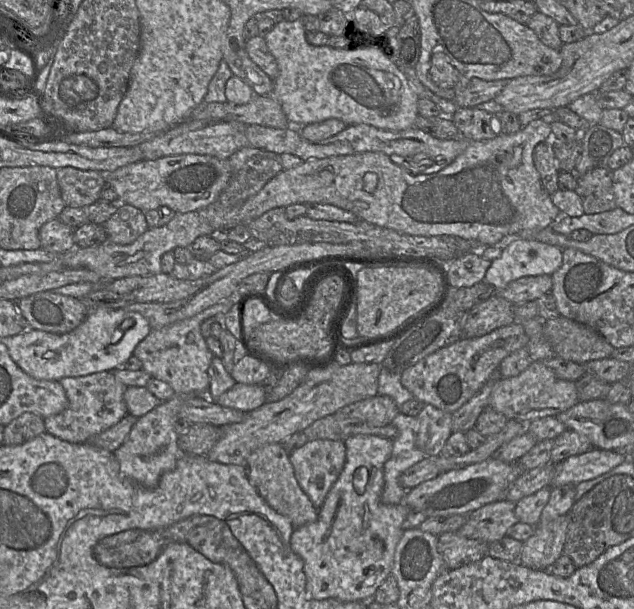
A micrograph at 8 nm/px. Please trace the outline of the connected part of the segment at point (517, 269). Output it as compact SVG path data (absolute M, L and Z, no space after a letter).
M513 237L502 244L501 255L492 260L484 281L502 289L522 277L552 276L562 265L562 250L536 240Z

